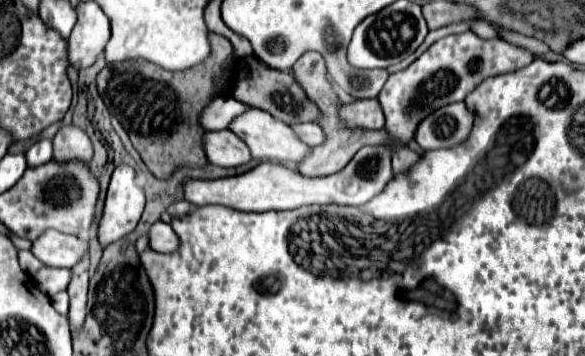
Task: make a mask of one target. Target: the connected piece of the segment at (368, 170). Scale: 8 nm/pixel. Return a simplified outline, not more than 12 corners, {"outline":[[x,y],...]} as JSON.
{"outline":[[365,146],[326,178],[280,164],[186,180],[190,204],[242,212],[362,206],[392,174],[392,147]]}

